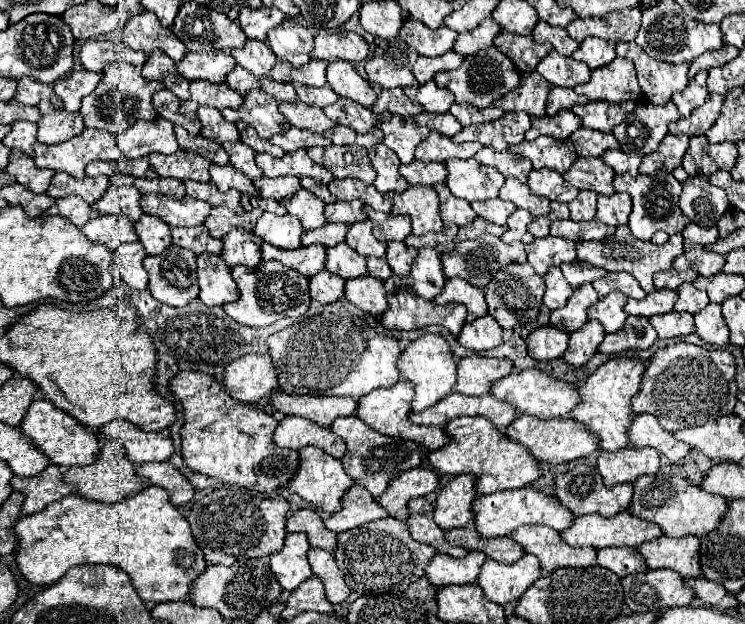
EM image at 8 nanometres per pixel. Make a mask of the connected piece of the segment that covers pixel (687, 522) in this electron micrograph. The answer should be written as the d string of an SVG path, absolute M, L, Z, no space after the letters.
M646 474L634 482L634 498L628 510L638 518L656 522L666 536L704 536L718 528L728 506L728 498L706 492L700 486L700 480L694 482L684 474Z

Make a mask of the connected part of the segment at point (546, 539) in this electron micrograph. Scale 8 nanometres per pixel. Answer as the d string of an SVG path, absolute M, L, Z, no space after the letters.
M520 526L510 534L510 538L516 540L524 548L524 552L538 556L544 574L566 566L588 568L596 564L594 548L568 546L560 538L560 534L548 526Z

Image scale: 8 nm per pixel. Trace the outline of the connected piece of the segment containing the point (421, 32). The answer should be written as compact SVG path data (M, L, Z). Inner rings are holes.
M406 20L400 30L400 36L422 56L440 56L452 50L452 44L458 34L446 26L438 30L430 30L426 28L426 24L418 20Z

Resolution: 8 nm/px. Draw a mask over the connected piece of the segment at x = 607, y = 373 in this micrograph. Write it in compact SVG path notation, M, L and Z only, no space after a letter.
M612 358L604 362L592 376L588 376L578 388L582 402L572 410L572 418L598 434L604 450L614 452L628 446L628 428L634 418L630 400L640 392L640 378L644 370L646 366L638 358Z

